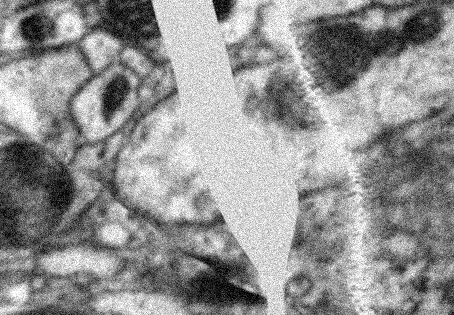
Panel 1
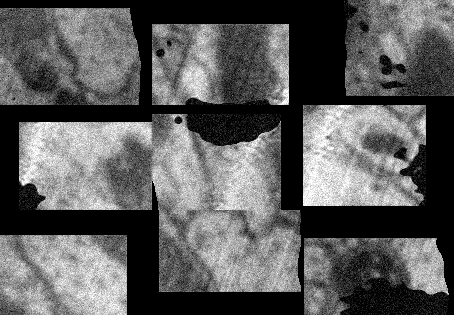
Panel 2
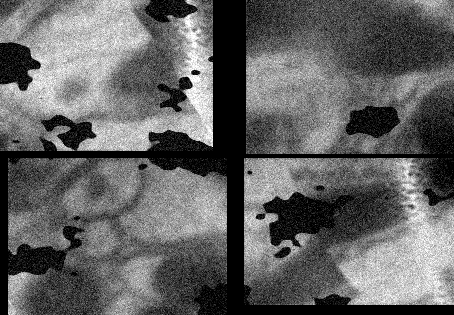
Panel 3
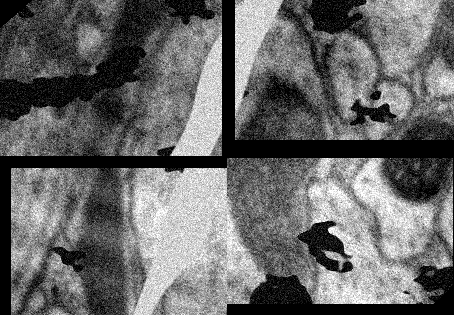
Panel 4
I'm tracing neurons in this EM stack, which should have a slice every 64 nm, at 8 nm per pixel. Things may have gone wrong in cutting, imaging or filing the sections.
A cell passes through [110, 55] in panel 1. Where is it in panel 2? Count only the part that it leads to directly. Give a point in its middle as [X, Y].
[314, 265]

